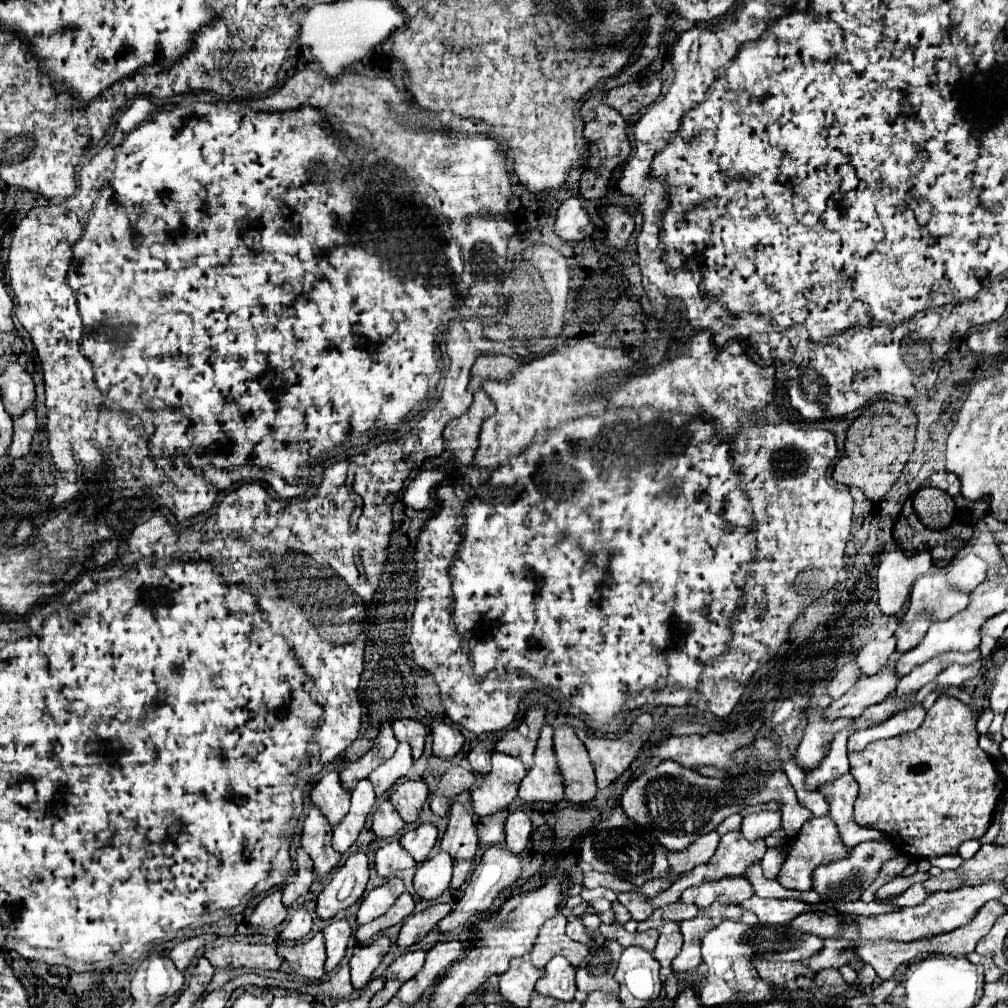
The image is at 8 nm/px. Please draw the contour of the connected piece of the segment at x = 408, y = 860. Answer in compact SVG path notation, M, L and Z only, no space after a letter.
M397 839L385 843L375 855L375 869L381 877L391 877L397 869L409 869L415 865L415 859L403 849Z

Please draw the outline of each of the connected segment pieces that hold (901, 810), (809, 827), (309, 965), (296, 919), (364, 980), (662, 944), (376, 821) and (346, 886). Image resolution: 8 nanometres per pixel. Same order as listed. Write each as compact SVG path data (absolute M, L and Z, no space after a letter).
M941 695L915 731L885 741L873 741L863 751L849 751L851 773L859 783L859 797L855 801L857 825L879 829L901 853L925 859L957 855L961 843L981 839L991 825L997 801L1007 789L1007 779L997 769L995 759L977 745L979 733L975 723L975 711L971 707L963 705L959 699Z
M821 815L821 817L811 817L803 829L799 831L799 835L795 837L795 841L789 841L787 845L787 857L783 861L783 867L777 875L777 881L787 887L787 889L797 889L797 891L809 891L813 889L813 871L819 867L819 865L827 865L827 863L833 863L833 861L839 861L843 857L847 857L849 853L849 847L841 841L841 835L839 835L839 829L835 825L835 821L831 819L831 815Z
M321 931L303 943L279 945L277 951L283 959L281 971L295 971L297 975L305 975L311 979L319 979L325 975L325 939Z
M293 909L279 935L287 941L301 941L311 931L311 925L313 925L313 919L311 919L309 911Z
M379 935L375 941L357 947L355 955L351 957L351 983L355 989L363 989L371 981L371 973L379 967L383 955L389 951L389 937Z
M667 921L667 925L659 929L659 941L653 951L653 957L661 963L661 967L669 967L671 961L679 955L681 945L683 945L683 935L679 931L679 923Z
M385 799L377 811L373 813L373 831L377 837L393 837L397 831L401 831L405 827L405 821L401 819L401 815L397 813L397 809L393 807L393 803L389 799Z
M353 853L335 869L333 879L325 885L317 897L317 915L321 919L333 919L337 911L353 905L365 891L369 881L369 861L365 853Z

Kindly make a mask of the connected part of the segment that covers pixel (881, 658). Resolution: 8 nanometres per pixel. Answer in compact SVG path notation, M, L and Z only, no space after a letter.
M889 637L887 641L873 639L857 653L857 665L861 667L861 673L877 673L879 669L883 669L883 665L887 665L893 653L895 637Z

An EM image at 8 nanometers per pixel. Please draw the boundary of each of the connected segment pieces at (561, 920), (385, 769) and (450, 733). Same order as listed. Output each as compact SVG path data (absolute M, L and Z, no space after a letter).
M557 913L549 921L545 921L545 925L541 927L537 943L531 951L531 963L537 969L543 969L553 955L563 955L565 959L569 959L569 963L573 967L579 967L579 963L583 961L583 957L587 953L589 953L587 945L577 943L571 937L567 937L565 917L561 913Z
M401 741L393 757L389 757L385 763L381 763L375 771L371 771L369 779L375 787L377 795L383 795L397 779L405 777L407 771L411 769L413 757L411 757L411 747L407 741Z
M437 721L431 727L433 733L433 753L437 757L453 757L463 747L463 735L455 727L447 725L445 721Z

